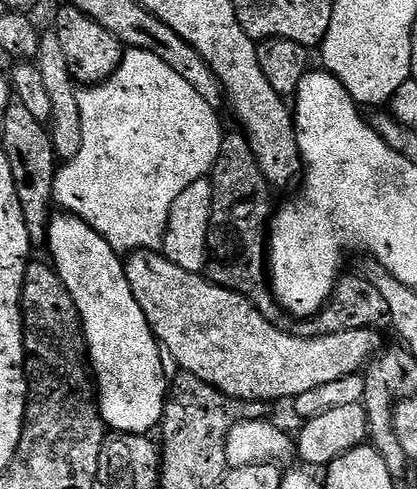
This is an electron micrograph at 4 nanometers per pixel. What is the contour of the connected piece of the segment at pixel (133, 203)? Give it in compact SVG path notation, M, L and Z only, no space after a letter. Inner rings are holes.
M132 49L126 50L124 57L121 58L121 64L109 79L102 83L82 86L77 92L77 104L83 125L83 145L79 145L79 153L71 163L73 176L68 179L65 173L58 174L55 184L56 206L62 212L77 216L91 229L95 229L95 233L99 233L99 237L106 239L113 246L113 250L118 253L157 251L162 246L165 231L168 229L168 213L171 205L175 205L183 189L187 189L195 181L206 178L217 163L217 158L221 156L223 130L221 131L221 119L217 116L218 108L207 105L207 101L203 101L203 97L199 97L199 93L195 93L195 89L191 89L191 84L183 81L183 77L179 77L179 73L175 73L175 69L167 65L167 61L159 61L159 57L155 57L155 53L150 51Z

